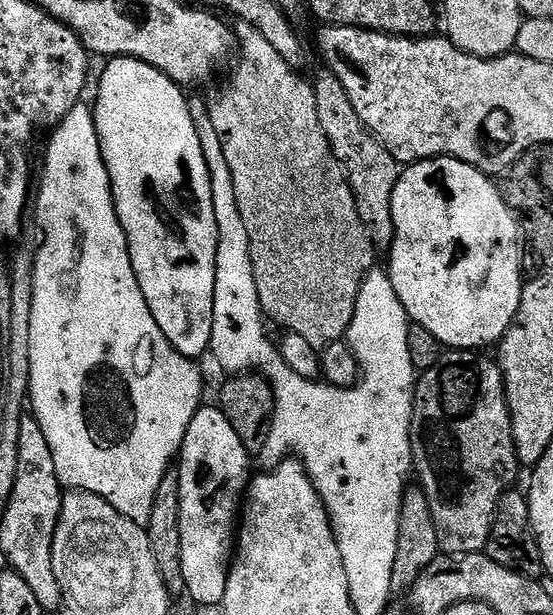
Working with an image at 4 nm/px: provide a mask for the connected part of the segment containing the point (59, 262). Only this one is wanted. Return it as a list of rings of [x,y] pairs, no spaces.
[[[79,104],[64,116],[64,120],[53,127],[50,143],[46,146],[46,167],[42,170],[42,183],[36,186],[36,202],[38,198],[38,222],[46,229],[46,239],[42,246],[37,247],[34,255],[34,295],[32,296],[32,352],[30,353],[30,392],[29,405],[34,405],[32,417],[44,428],[44,436],[48,436],[48,444],[52,448],[52,460],[56,460],[56,476],[63,487],[72,490],[92,492],[96,496],[106,498],[116,512],[123,514],[128,520],[146,526],[148,516],[152,516],[152,500],[156,500],[156,488],[160,488],[160,480],[171,473],[172,463],[179,457],[184,436],[188,432],[188,424],[192,424],[192,416],[203,405],[202,376],[199,363],[193,358],[186,358],[160,332],[160,324],[152,320],[152,312],[148,308],[148,300],[144,300],[144,292],[140,292],[140,284],[136,280],[136,272],[132,268],[132,256],[128,252],[128,240],[124,236],[124,228],[116,216],[116,204],[110,187],[108,168],[104,164],[104,156],[100,148],[100,140],[94,123],[94,111],[89,105]]]

